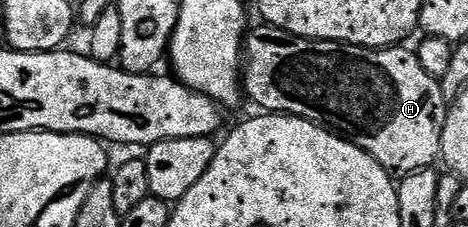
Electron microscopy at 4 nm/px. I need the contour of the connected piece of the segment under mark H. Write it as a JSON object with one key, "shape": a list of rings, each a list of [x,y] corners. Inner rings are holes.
{"shape":[[[253,27],[247,33],[244,41],[244,59],[242,61],[242,92],[247,99],[249,96],[260,107],[257,109],[268,114],[297,116],[303,120],[327,126],[331,131],[350,141],[351,144],[357,144],[362,150],[366,150],[370,154],[370,158],[374,158],[385,170],[400,178],[409,176],[411,172],[417,172],[423,168],[431,168],[437,163],[440,154],[440,143],[442,142],[444,119],[448,116],[450,104],[442,94],[439,80],[434,79],[430,74],[426,74],[426,70],[422,70],[422,62],[418,62],[416,53],[411,47],[363,48],[357,44],[346,44],[343,40],[307,40],[301,36],[290,34],[281,28],[259,27],[256,29]]]}

